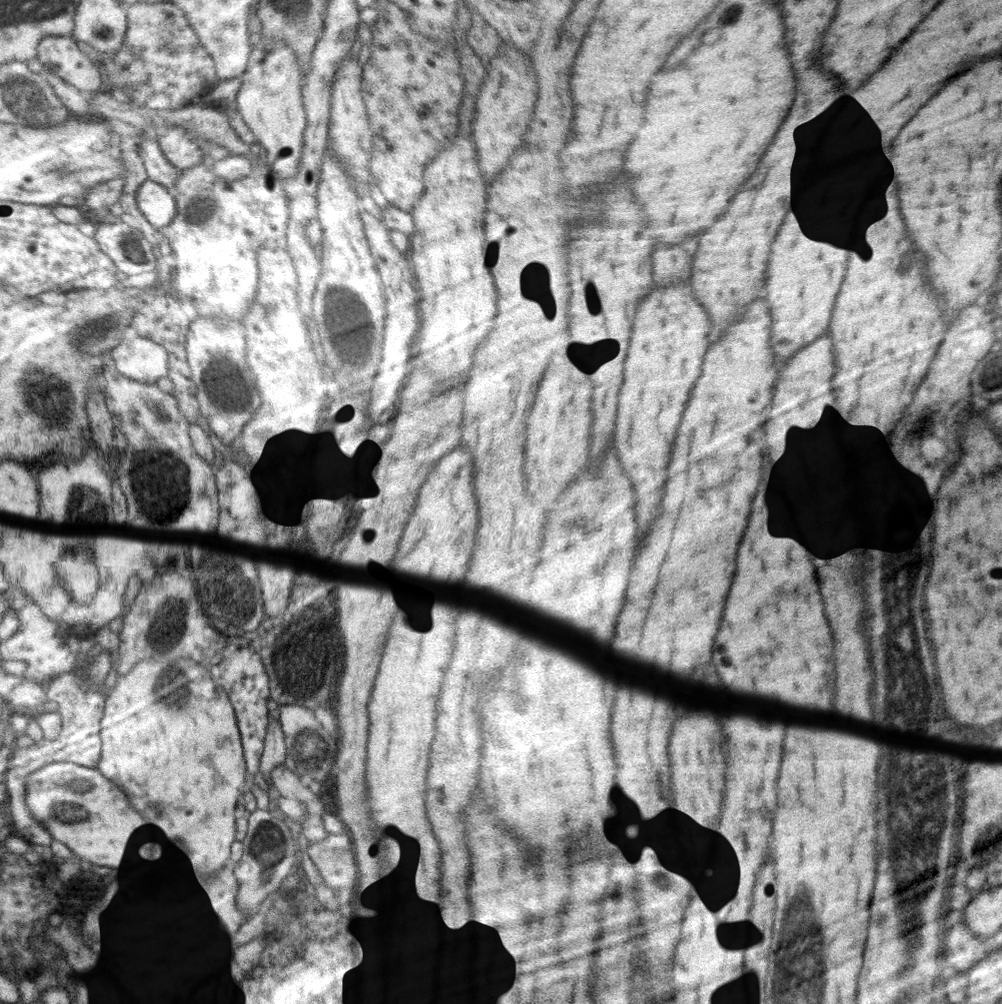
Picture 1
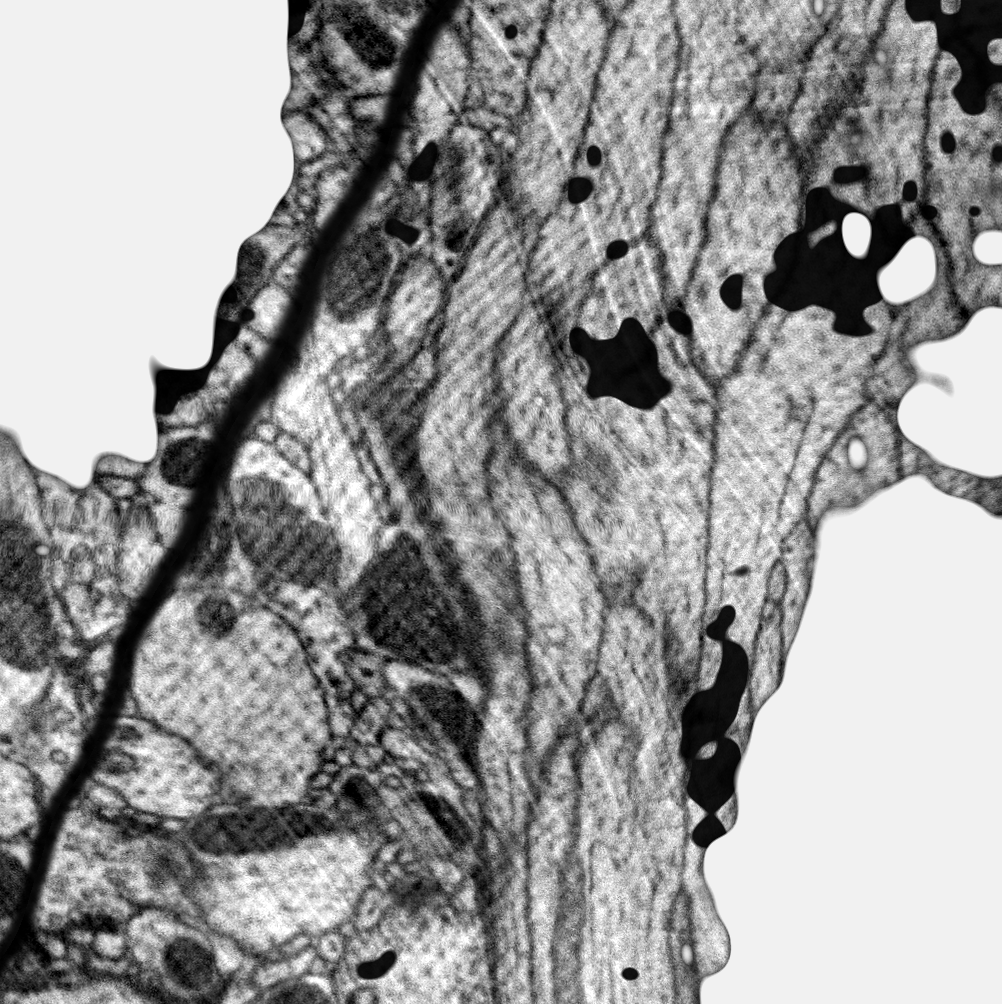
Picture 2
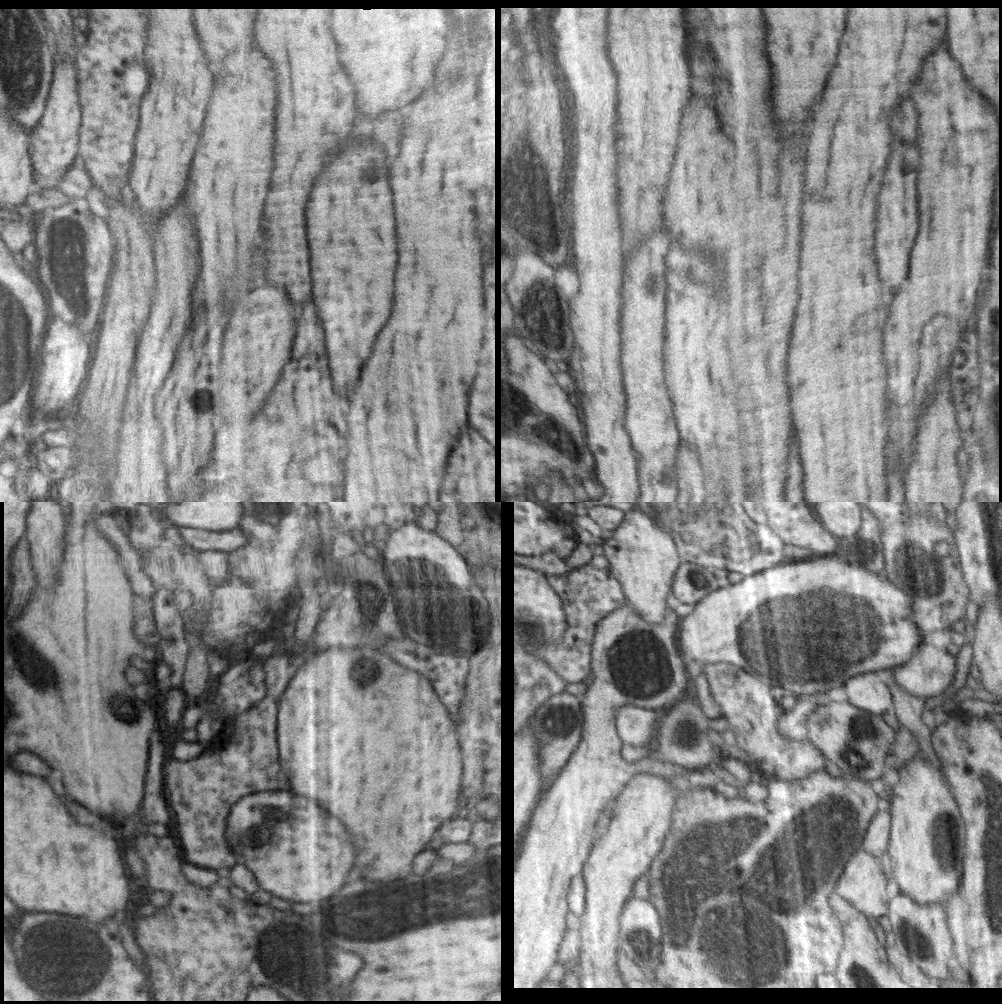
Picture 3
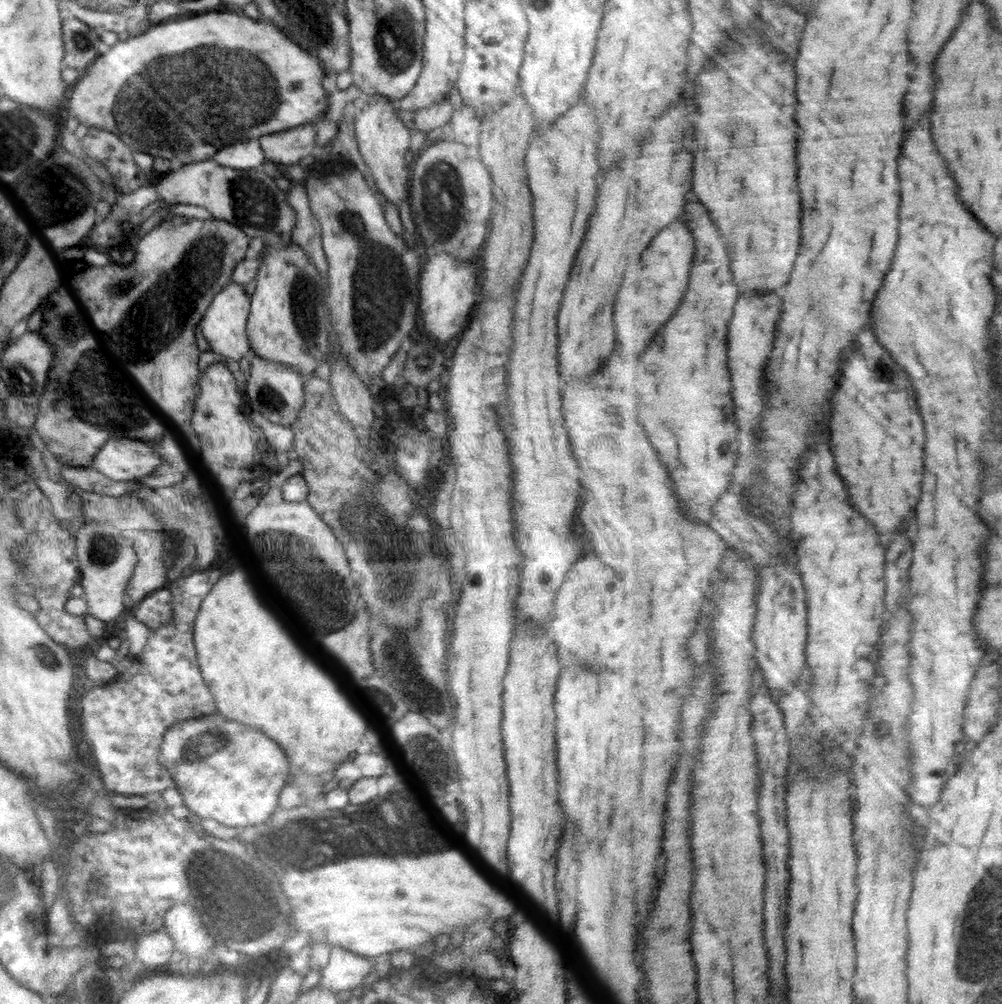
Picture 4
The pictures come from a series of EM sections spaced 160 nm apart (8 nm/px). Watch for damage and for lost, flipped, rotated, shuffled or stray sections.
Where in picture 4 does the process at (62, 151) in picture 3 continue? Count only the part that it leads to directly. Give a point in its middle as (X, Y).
(443, 45)

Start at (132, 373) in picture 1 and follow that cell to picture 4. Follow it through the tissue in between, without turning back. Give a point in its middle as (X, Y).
(224, 329)

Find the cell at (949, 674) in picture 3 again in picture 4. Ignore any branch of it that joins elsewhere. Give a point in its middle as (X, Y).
(289, 148)

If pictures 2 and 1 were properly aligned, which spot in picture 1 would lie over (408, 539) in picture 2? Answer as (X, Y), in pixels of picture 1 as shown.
(323, 591)

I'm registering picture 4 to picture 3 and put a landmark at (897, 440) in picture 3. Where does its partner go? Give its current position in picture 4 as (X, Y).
(778, 890)

